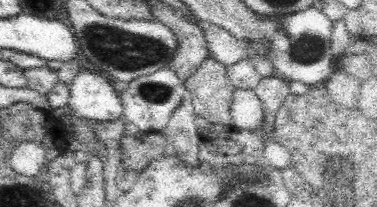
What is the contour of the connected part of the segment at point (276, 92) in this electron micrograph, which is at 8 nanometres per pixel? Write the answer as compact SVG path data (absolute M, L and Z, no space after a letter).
M263 77L254 92L260 103L262 103L262 124L257 134L262 142L273 140L273 124L284 102L288 96L288 83L278 77Z

